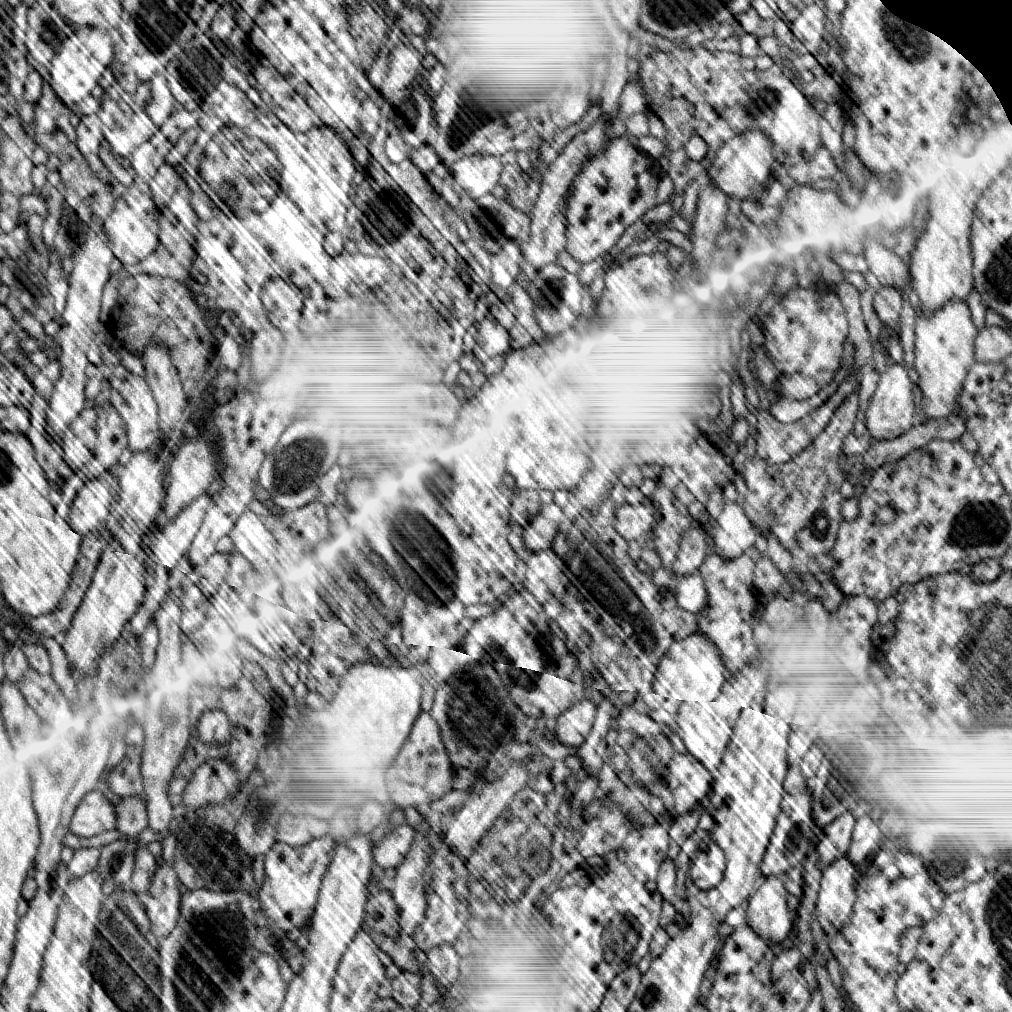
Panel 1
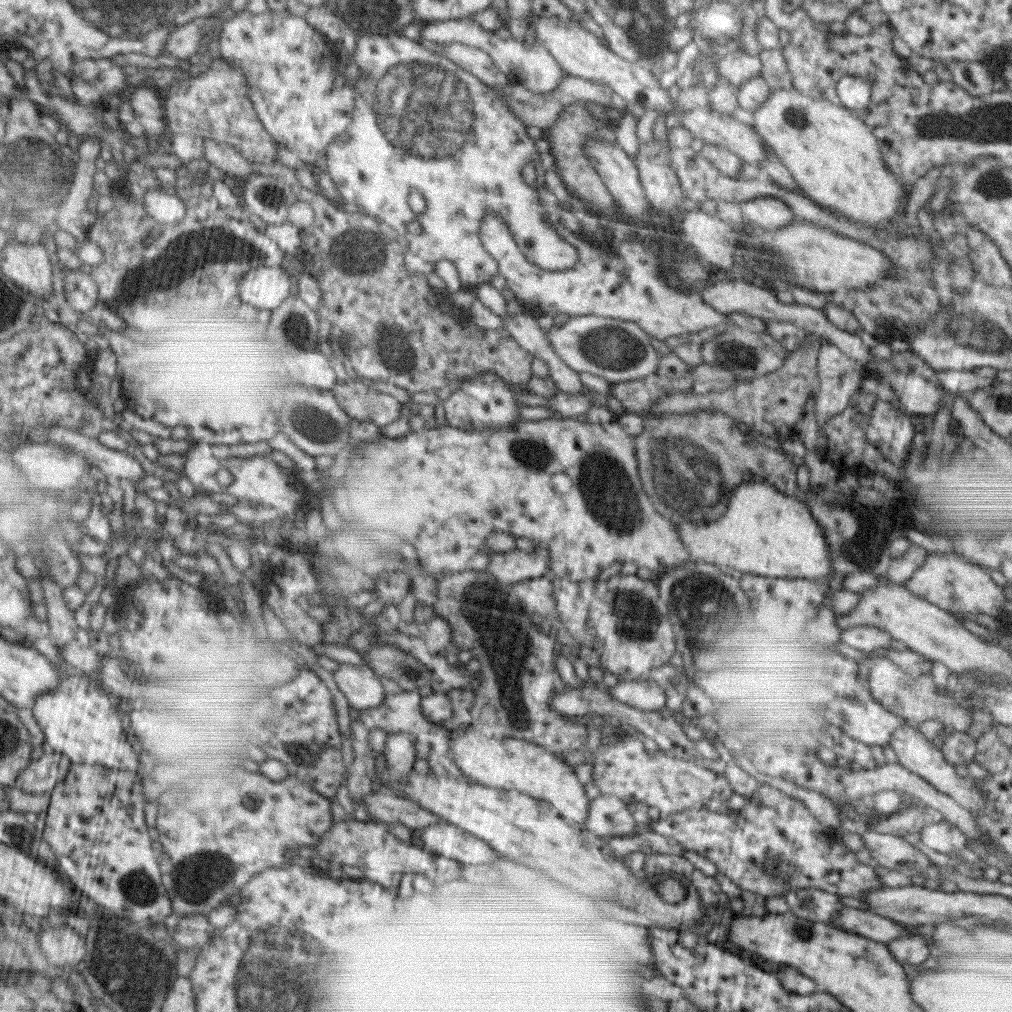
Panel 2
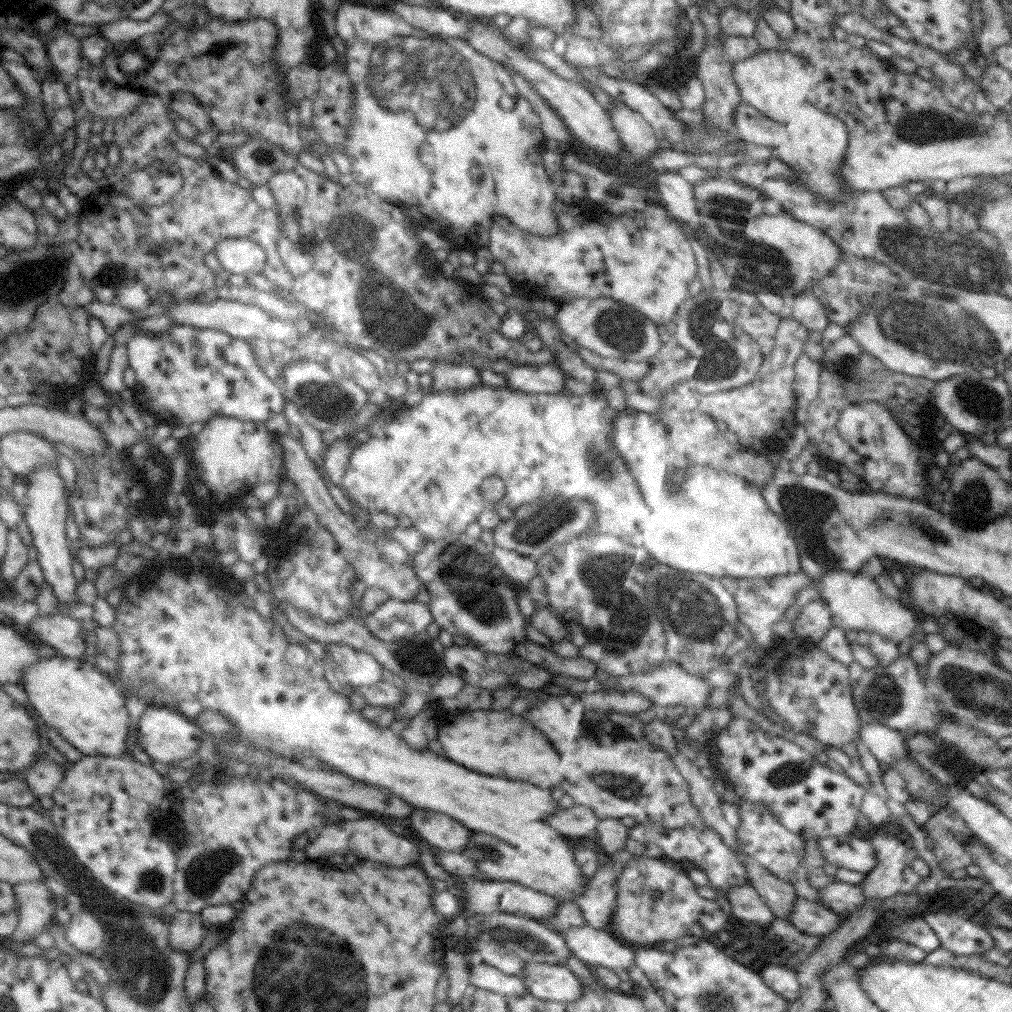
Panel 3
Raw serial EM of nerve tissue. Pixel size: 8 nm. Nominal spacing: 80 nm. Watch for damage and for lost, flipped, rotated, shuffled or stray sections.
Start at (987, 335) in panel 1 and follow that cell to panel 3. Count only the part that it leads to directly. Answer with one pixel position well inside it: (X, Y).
(43, 779)

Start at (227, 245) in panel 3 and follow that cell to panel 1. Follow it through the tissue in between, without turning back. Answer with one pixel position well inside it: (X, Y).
(479, 174)

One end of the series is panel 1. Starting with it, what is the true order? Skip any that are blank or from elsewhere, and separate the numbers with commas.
1, 2, 3

